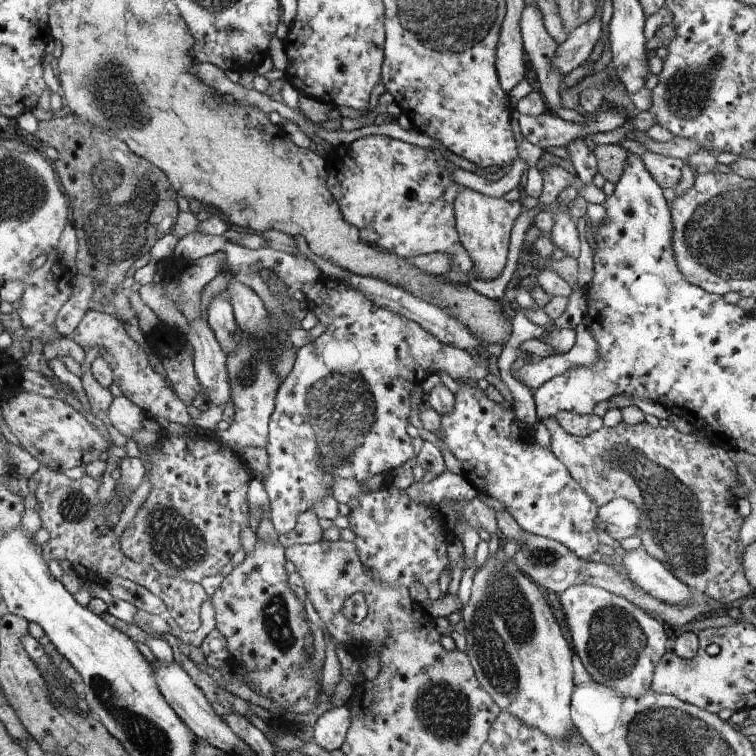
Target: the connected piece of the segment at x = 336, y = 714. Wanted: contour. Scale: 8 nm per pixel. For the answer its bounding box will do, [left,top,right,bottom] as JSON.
[312,705,352,753]

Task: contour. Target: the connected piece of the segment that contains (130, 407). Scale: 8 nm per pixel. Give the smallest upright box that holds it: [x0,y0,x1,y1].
[108,396,147,438]

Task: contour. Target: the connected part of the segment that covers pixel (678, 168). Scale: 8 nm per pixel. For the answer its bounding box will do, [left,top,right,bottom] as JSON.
[641,151,685,189]

